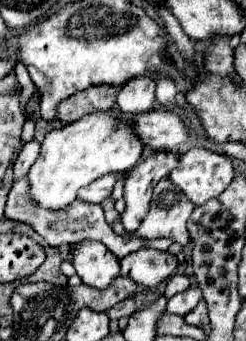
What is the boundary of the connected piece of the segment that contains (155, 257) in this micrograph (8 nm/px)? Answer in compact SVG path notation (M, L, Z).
M141 248L121 260L121 276L129 276L143 286L157 286L165 278L173 276L175 268L177 258L173 254L153 248Z

